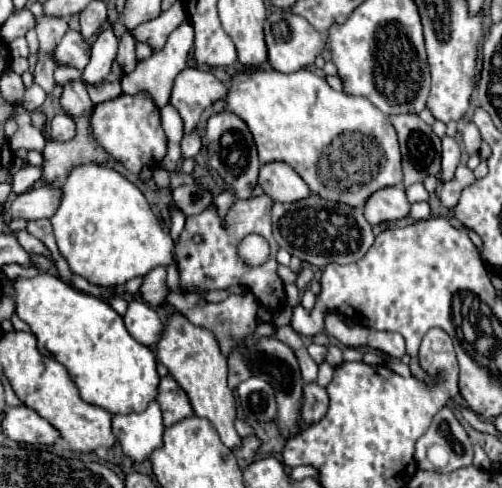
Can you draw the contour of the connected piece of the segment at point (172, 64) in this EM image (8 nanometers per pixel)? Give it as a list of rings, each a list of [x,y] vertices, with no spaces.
[[[189,20],[181,22],[181,26],[177,26],[177,30],[173,30],[173,34],[169,34],[163,50],[155,52],[151,58],[147,60],[141,60],[135,68],[135,72],[127,74],[123,80],[121,80],[121,86],[123,86],[123,92],[125,94],[139,94],[139,92],[147,92],[155,106],[157,108],[163,108],[167,102],[169,102],[169,96],[171,96],[171,86],[173,86],[173,80],[175,76],[187,66],[187,56],[193,48],[193,38],[195,38],[195,30],[191,26]]]

